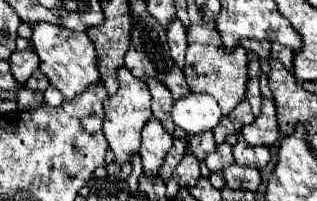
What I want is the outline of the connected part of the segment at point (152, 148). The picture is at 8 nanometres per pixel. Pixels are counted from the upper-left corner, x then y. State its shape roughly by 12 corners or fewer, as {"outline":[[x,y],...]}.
{"outline":[[154,120],[142,130],[144,172],[158,176],[174,138]]}

